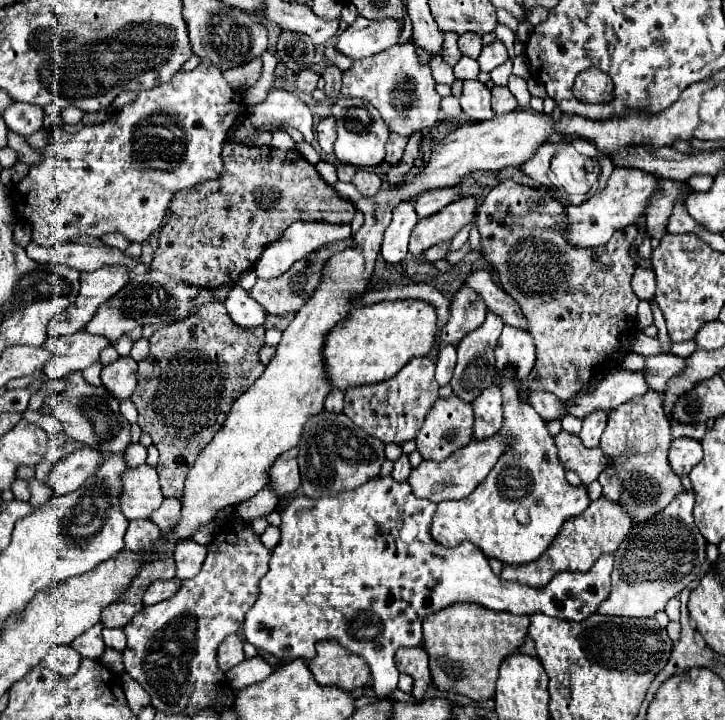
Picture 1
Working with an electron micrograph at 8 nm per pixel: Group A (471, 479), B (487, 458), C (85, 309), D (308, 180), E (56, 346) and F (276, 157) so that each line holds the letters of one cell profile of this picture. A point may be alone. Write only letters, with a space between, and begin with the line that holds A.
A B
C
D F
E

